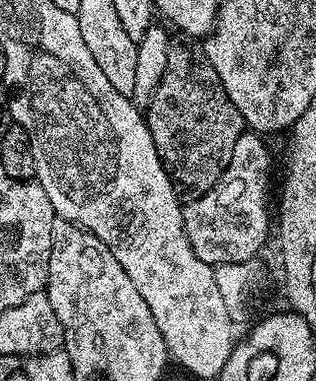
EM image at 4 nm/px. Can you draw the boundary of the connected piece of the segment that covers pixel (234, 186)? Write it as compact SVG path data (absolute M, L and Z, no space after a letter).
M243 132L234 144L232 162L224 169L215 190L193 197L192 203L184 206L184 227L194 252L213 268L222 264L250 262L259 255L260 249L268 242L268 177L272 174L272 154L265 139L259 133Z

